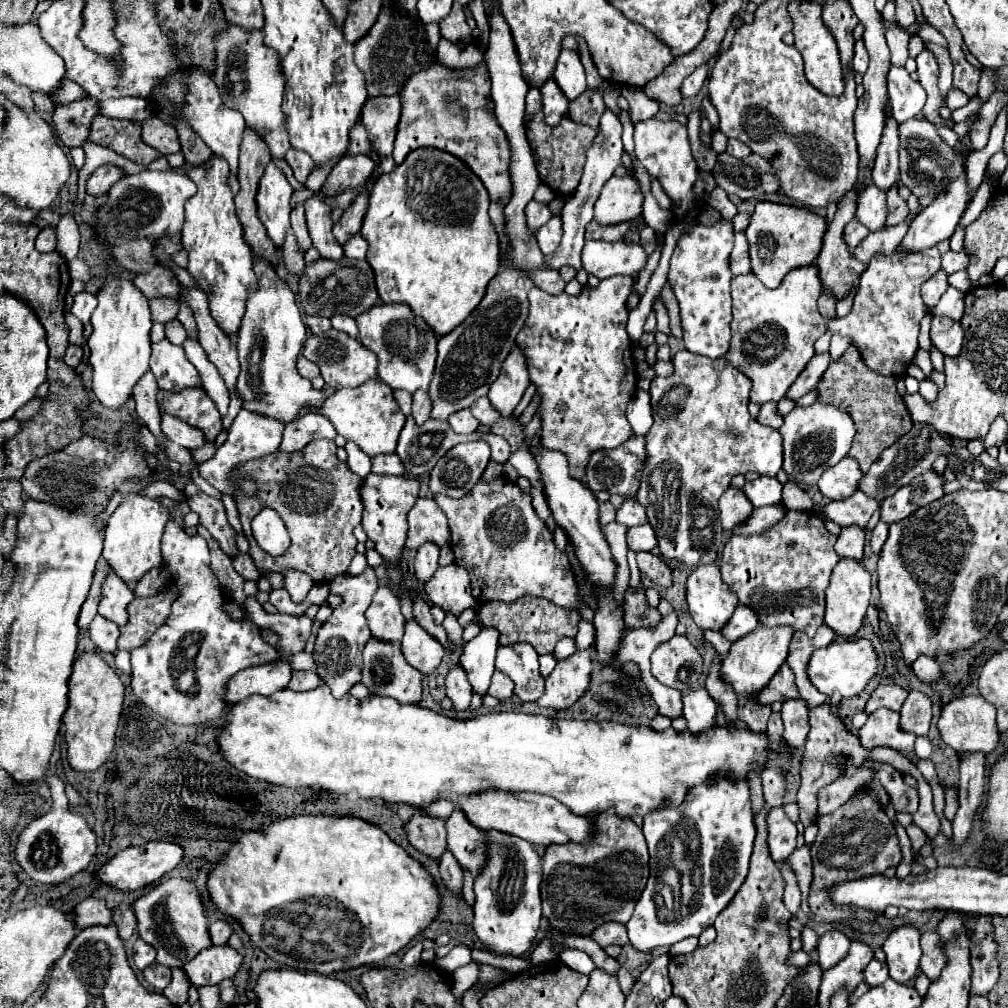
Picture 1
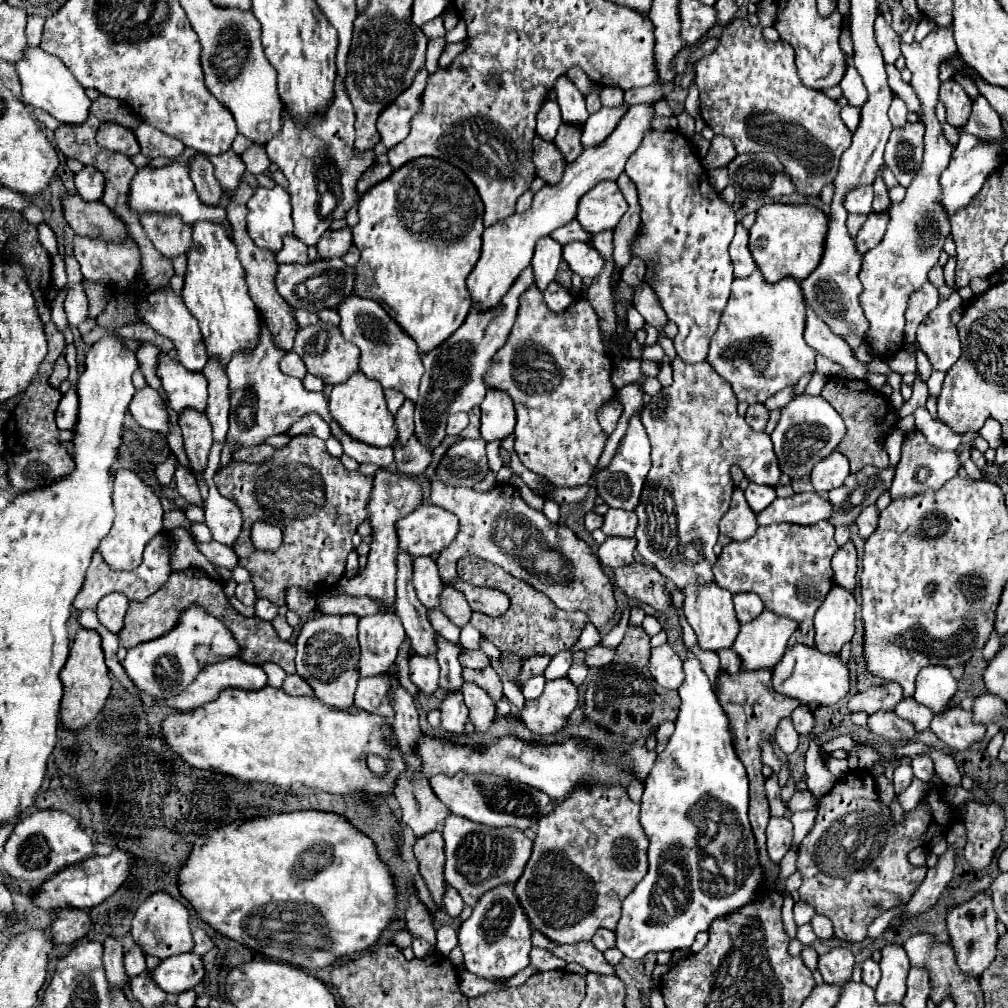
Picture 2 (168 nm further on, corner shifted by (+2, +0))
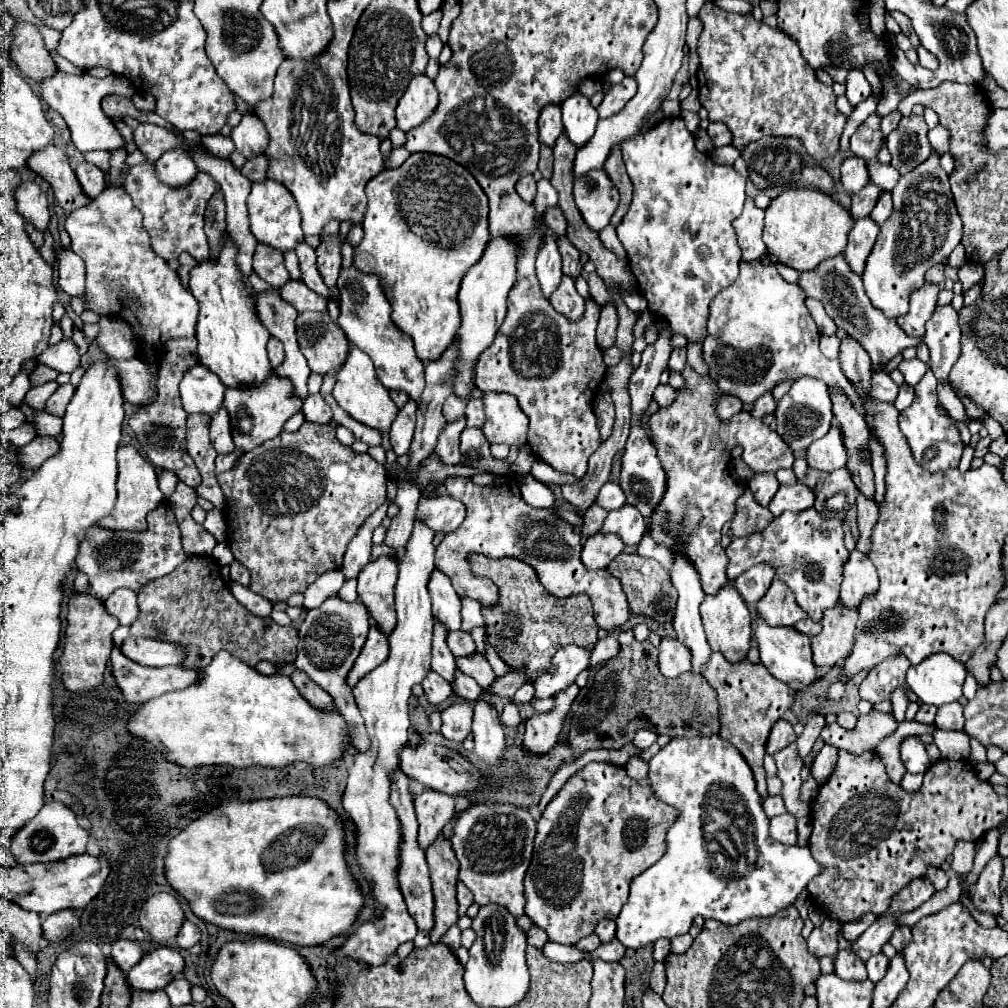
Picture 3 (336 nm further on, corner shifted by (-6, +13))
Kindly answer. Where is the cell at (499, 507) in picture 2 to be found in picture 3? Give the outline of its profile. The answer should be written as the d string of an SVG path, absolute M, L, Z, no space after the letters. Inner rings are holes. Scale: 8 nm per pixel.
M514 475L496 477L496 481L486 487L474 485L468 477L448 477L444 487L448 495L466 505L466 519L436 547L436 569L450 577L452 587L460 597L472 597L480 605L494 605L498 601L498 587L490 579L474 575L468 563L472 553L486 557L516 557L530 563L544 589L558 595L558 599L586 593L594 607L594 621L600 629L614 631L630 619L630 607L620 581L606 569L588 571L580 561L580 533L570 523L558 519L550 509L534 509L526 505L520 497L520 481Z

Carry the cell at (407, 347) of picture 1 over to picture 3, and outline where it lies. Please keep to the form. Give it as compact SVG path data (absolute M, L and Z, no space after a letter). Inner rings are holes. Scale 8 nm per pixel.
M354 265L342 267L338 277L340 291L340 317L338 323L346 331L352 345L362 349L374 363L376 375L388 389L404 389L412 401L420 403L424 391L424 363L414 353L414 343L408 335L396 329L390 319L392 307L374 275L356 271Z

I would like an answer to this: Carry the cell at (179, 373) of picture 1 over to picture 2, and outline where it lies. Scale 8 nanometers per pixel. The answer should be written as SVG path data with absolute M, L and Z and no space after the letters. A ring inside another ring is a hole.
M160 354L156 374L162 382L164 394L168 396L168 406L174 412L180 412L184 408L206 408L208 382L202 372L190 372L168 354Z

